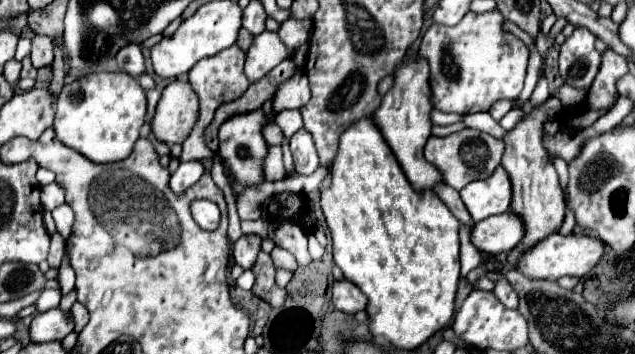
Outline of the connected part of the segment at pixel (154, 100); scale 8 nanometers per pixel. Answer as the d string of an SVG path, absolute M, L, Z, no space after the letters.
M147 90L147 124L150 123L153 114L155 114L155 106L159 102L161 92L159 90Z

